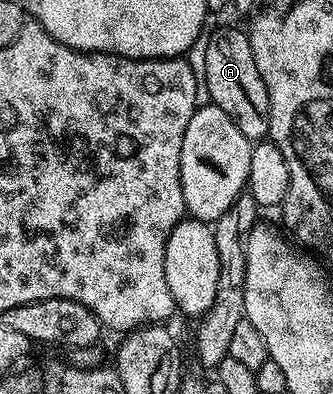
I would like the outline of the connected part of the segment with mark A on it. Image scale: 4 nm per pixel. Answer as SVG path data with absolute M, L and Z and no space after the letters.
M217 27L208 42L206 59L206 87L209 103L223 109L235 125L239 125L239 133L250 141L261 141L269 134L269 98L267 85L263 85L263 77L259 77L259 69L255 66L255 56L251 54L251 41L244 30L237 27Z

